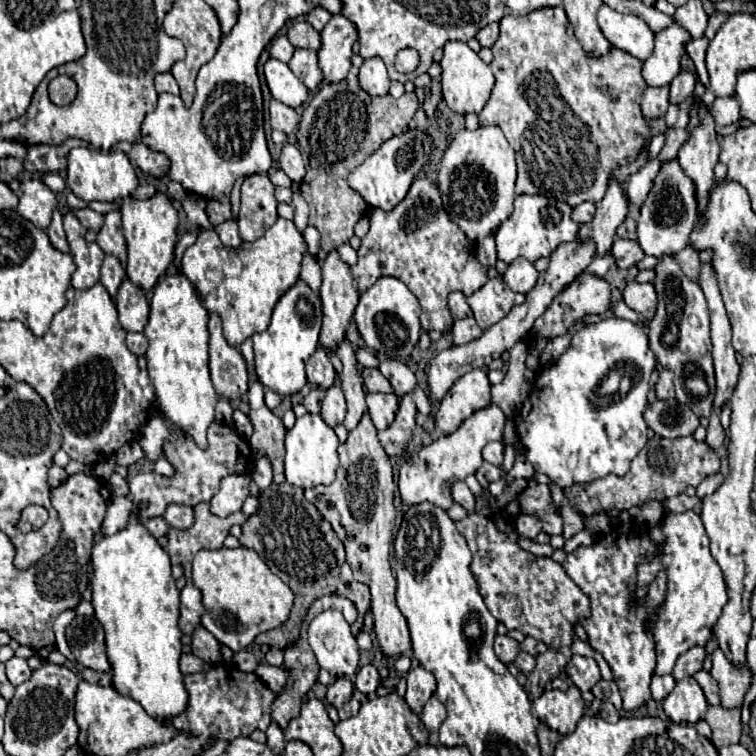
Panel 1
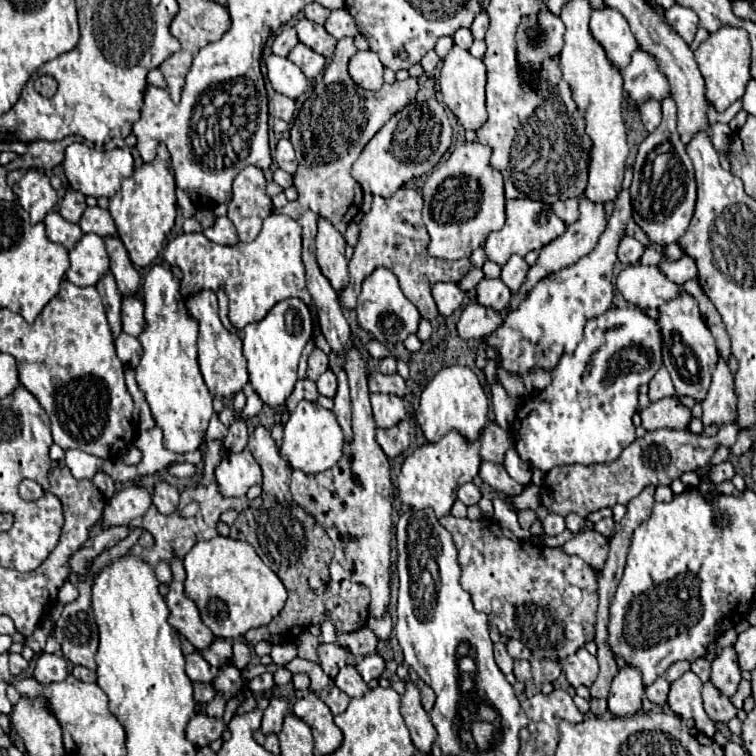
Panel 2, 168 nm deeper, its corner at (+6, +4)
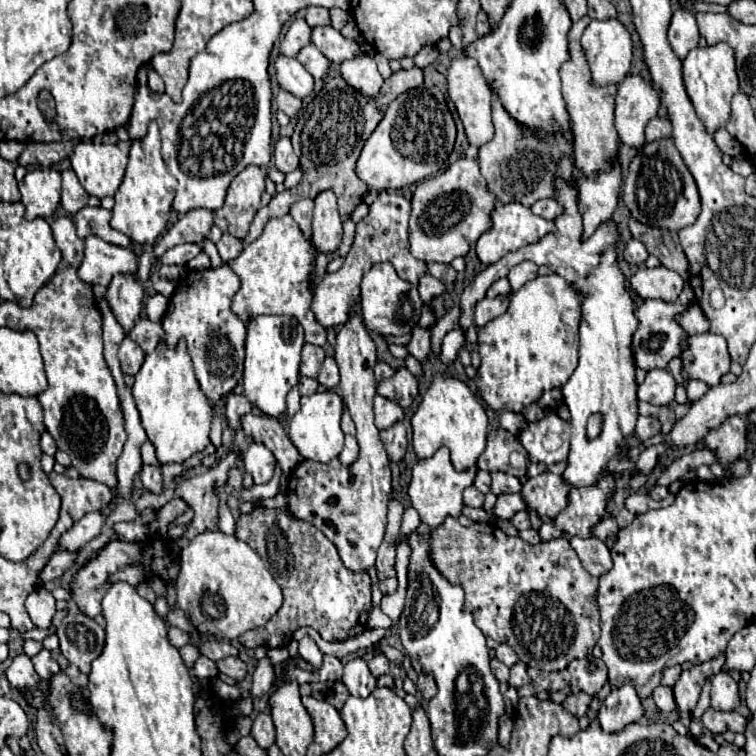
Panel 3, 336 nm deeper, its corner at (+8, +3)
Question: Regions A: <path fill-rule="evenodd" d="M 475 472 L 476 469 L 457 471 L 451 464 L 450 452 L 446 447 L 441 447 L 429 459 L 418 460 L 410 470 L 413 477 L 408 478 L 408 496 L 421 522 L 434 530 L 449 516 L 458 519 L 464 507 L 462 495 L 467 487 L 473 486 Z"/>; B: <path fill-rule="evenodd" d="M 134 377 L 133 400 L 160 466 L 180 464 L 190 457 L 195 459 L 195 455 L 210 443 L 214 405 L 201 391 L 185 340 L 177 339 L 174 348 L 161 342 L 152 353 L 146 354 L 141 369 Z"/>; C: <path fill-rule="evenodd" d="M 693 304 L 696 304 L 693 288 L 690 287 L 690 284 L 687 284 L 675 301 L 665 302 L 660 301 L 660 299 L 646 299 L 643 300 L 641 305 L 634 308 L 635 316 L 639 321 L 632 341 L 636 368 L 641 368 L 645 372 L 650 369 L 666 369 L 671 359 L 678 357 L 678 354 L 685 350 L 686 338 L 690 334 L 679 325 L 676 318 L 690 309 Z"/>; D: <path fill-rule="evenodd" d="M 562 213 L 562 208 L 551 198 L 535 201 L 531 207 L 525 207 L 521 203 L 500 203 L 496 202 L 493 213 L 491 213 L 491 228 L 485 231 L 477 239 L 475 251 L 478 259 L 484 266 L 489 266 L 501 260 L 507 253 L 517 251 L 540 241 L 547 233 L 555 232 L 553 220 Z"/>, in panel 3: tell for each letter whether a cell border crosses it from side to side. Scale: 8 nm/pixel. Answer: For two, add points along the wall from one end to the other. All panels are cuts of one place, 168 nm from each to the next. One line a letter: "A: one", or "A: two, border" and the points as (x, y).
A: one
B: one
C: one
D: two, border (530, 207), (533, 213), (552, 220)

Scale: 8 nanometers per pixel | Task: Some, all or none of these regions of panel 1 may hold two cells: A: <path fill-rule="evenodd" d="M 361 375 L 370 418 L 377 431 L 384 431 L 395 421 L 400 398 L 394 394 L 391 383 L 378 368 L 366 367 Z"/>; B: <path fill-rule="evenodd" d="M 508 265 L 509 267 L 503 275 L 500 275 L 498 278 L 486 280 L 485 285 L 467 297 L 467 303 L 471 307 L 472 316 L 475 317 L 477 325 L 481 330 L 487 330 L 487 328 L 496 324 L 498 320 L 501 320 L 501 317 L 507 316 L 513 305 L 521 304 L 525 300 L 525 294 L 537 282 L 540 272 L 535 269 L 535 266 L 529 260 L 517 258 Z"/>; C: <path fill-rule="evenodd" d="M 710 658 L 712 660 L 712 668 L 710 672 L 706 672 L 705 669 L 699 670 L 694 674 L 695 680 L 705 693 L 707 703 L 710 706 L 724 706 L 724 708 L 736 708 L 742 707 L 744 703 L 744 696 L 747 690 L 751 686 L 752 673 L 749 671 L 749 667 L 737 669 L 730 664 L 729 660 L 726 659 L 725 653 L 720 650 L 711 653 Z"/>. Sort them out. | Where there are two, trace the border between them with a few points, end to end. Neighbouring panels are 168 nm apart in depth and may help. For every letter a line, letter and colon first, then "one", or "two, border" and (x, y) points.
A: two, border (366, 393), (368, 391), (393, 393)
B: two, border (502, 275), (502, 279), (510, 289), (524, 295)
C: two, border (710, 672), (710, 675), (717, 683), (720, 704)

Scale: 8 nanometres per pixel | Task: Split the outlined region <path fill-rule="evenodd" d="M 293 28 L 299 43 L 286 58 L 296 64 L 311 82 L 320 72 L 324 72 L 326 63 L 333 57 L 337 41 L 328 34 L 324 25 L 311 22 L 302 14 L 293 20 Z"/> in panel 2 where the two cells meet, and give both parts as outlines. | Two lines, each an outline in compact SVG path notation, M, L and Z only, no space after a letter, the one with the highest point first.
M301 14L293 20L293 28L295 28L299 43L325 56L325 59L329 60L333 57L337 41L328 34L324 25L311 22Z
M297 43L286 58L293 62L293 64L296 64L310 82L313 81L320 72L324 72L326 63L328 63L328 59L325 59L325 56L317 54L313 49L301 43Z

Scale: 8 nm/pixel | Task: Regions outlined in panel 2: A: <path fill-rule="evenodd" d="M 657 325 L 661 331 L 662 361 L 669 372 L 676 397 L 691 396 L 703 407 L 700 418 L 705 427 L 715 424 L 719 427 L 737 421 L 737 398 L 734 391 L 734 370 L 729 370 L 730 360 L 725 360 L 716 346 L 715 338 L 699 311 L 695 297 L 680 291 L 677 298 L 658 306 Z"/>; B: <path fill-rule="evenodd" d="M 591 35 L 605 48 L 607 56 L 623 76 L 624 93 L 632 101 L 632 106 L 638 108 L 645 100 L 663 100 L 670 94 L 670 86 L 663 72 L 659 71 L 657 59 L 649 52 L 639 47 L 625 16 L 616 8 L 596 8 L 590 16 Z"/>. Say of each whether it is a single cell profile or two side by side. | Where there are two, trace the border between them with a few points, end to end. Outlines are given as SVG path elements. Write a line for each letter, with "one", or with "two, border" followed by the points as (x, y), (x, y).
A: two, border (719, 355), (711, 373), (709, 387), (701, 401)
B: two, border (639, 47), (631, 55), (630, 62), (620, 69)

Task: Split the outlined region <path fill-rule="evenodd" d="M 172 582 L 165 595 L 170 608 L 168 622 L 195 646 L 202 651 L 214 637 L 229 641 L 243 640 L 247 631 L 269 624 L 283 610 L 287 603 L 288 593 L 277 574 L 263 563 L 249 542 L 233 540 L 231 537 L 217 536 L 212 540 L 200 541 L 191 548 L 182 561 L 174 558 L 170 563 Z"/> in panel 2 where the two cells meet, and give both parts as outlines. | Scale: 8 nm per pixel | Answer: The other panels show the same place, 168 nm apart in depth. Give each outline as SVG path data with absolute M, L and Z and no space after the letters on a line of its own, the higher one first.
M217 536L212 540L200 541L182 559L185 569L185 592L195 602L203 624L214 637L229 641L243 640L247 631L269 624L283 610L288 593L277 574L263 563L249 542Z
M174 558L170 563L172 582L170 590L165 595L170 608L168 622L195 646L196 651L202 651L213 641L214 634L203 624L199 610L185 592L186 573L182 561Z

